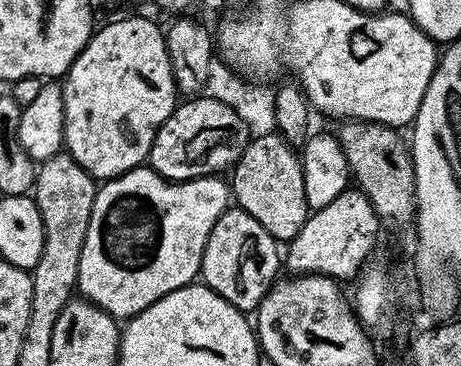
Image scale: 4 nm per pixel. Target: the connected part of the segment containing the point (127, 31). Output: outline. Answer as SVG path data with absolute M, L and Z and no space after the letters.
M126 17L120 21L114 21L102 29L101 27L91 36L88 45L78 55L76 61L70 66L62 81L62 96L64 97L65 109L65 133L63 142L67 152L74 160L91 176L98 181L114 179L125 172L141 166L150 155L150 149L154 144L159 125L168 119L178 104L178 90L172 73L171 61L168 57L166 37L163 28L158 27L152 20L146 17Z

